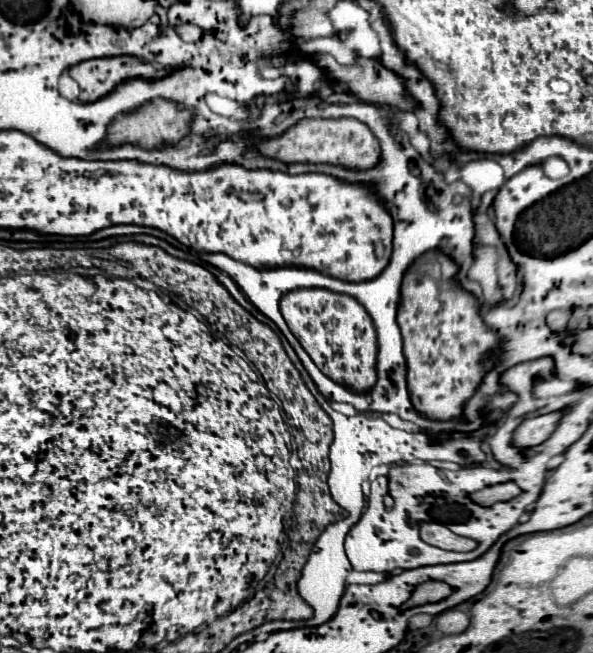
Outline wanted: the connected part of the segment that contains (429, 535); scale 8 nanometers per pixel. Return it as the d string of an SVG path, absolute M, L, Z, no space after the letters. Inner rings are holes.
M423 522L419 526L421 530L421 540L437 546L441 550L453 550L453 552L471 552L477 548L477 542L471 538L463 538L453 534L447 526L437 524L437 522Z

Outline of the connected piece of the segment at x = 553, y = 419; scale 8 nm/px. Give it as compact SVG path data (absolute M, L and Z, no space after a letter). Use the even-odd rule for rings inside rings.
M545 414L545 416L523 420L513 434L513 446L533 448L533 446L543 444L555 430L557 422L559 422L559 414Z

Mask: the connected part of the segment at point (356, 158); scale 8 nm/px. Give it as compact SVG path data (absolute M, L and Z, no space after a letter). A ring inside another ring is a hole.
M303 118L279 134L279 138L267 138L267 142L259 142L259 152L263 156L281 160L285 164L291 162L313 162L313 164L337 164L345 168L373 168L379 162L379 142L363 126L363 122L355 122L355 118Z

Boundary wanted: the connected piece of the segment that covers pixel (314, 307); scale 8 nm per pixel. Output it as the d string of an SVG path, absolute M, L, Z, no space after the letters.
M293 290L279 302L279 310L299 340L303 350L311 356L315 366L327 374L333 382L353 388L355 392L367 392L367 368L369 388L377 382L377 332L367 310L351 296L337 296L321 290Z

